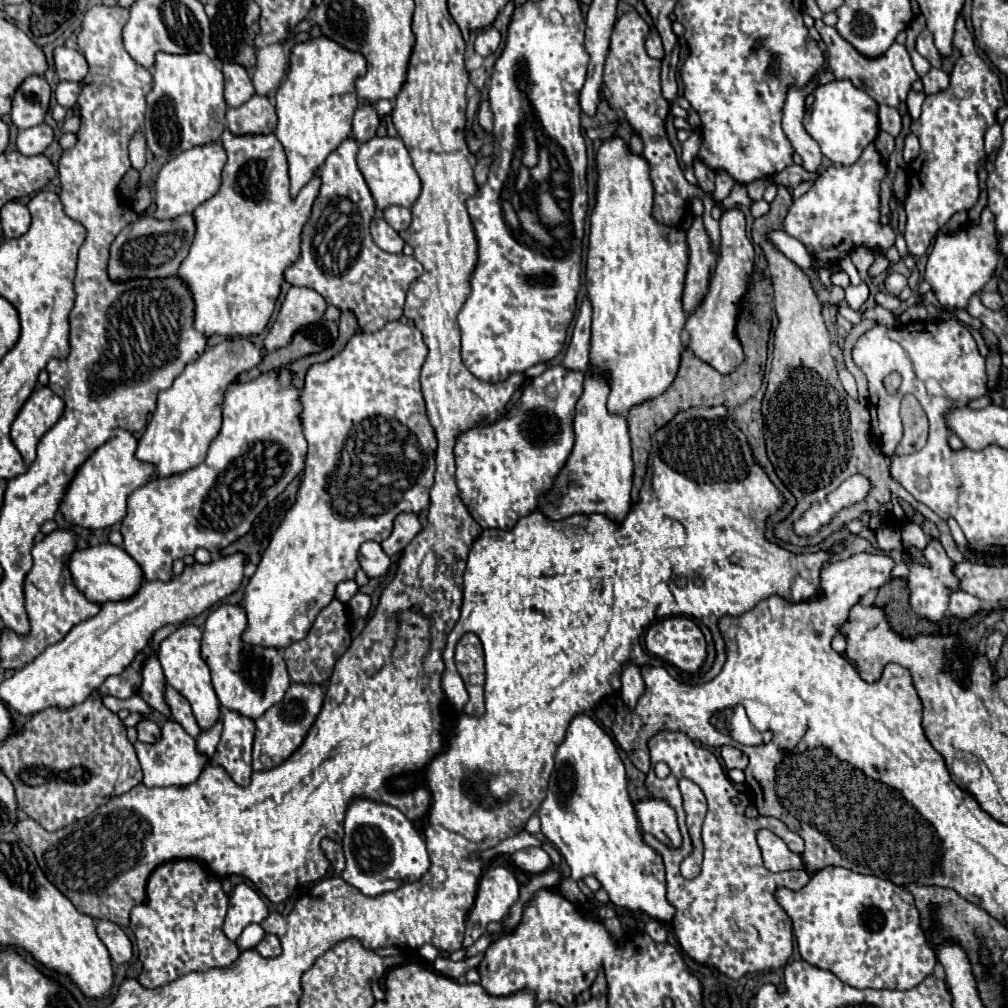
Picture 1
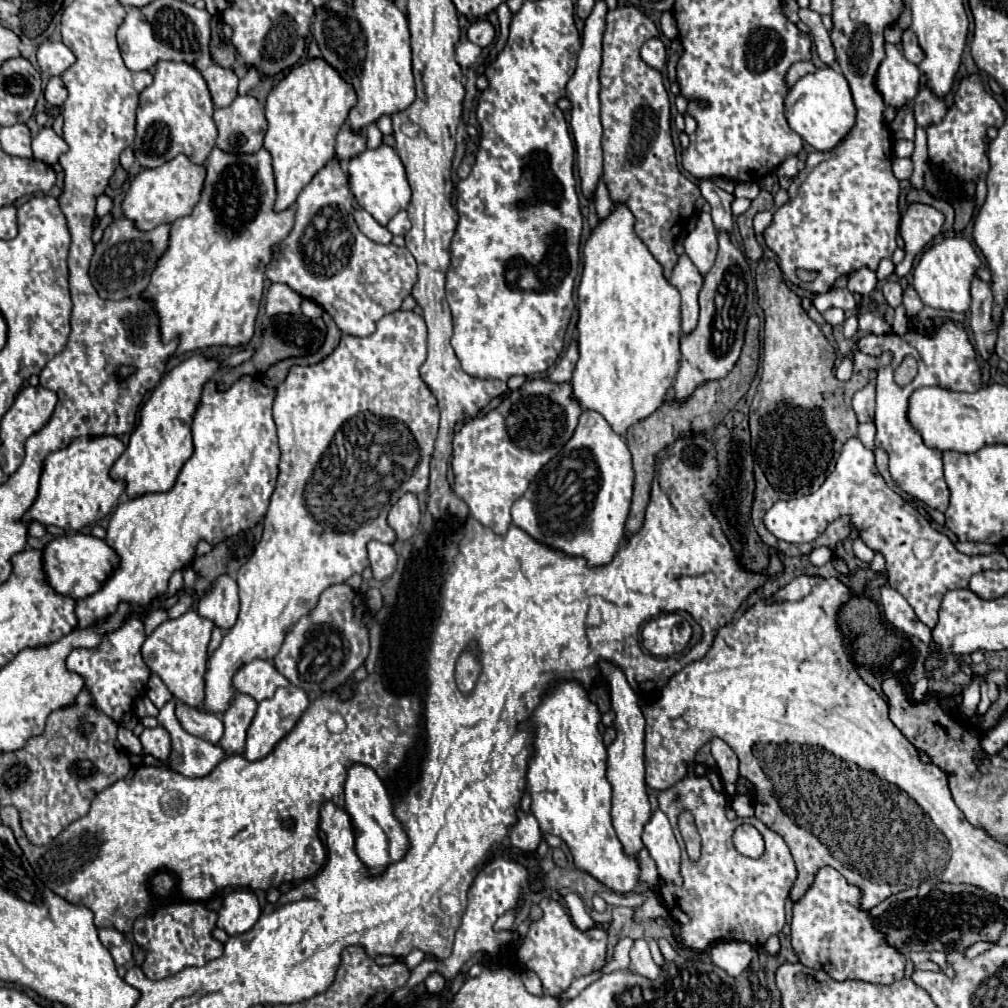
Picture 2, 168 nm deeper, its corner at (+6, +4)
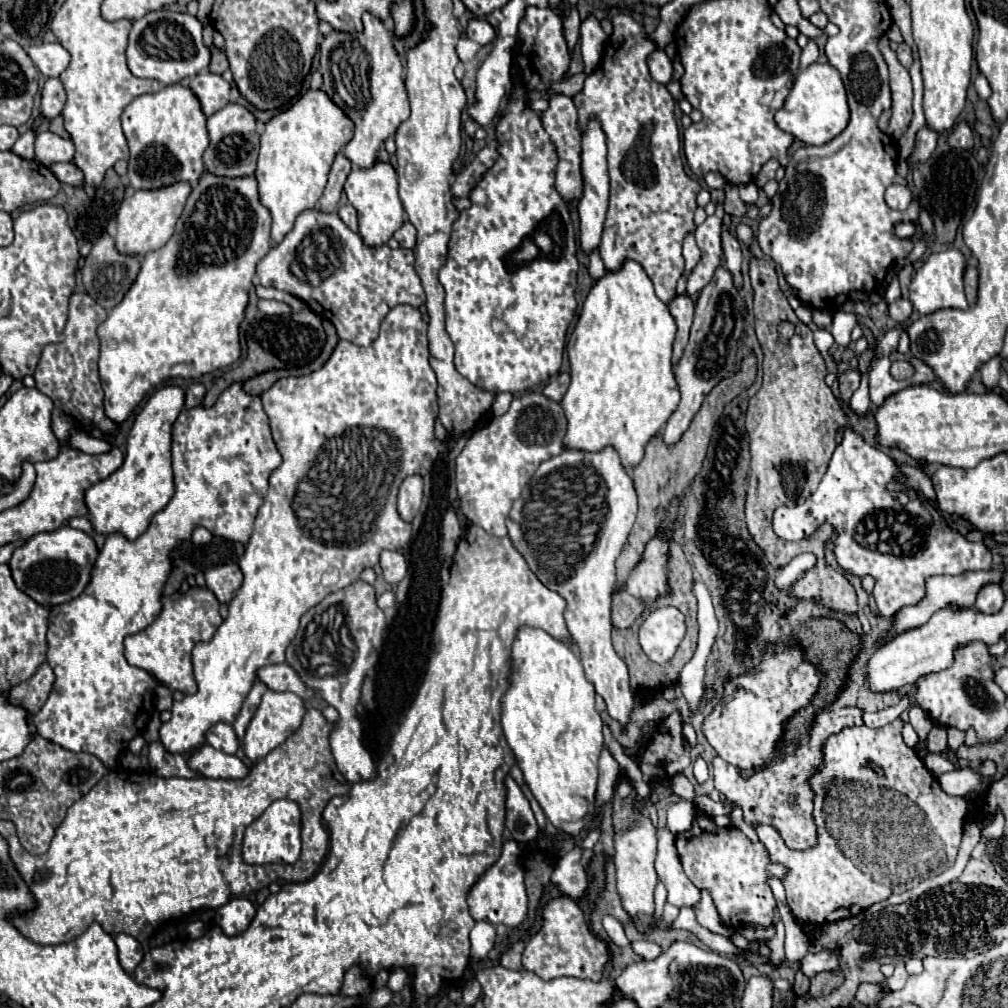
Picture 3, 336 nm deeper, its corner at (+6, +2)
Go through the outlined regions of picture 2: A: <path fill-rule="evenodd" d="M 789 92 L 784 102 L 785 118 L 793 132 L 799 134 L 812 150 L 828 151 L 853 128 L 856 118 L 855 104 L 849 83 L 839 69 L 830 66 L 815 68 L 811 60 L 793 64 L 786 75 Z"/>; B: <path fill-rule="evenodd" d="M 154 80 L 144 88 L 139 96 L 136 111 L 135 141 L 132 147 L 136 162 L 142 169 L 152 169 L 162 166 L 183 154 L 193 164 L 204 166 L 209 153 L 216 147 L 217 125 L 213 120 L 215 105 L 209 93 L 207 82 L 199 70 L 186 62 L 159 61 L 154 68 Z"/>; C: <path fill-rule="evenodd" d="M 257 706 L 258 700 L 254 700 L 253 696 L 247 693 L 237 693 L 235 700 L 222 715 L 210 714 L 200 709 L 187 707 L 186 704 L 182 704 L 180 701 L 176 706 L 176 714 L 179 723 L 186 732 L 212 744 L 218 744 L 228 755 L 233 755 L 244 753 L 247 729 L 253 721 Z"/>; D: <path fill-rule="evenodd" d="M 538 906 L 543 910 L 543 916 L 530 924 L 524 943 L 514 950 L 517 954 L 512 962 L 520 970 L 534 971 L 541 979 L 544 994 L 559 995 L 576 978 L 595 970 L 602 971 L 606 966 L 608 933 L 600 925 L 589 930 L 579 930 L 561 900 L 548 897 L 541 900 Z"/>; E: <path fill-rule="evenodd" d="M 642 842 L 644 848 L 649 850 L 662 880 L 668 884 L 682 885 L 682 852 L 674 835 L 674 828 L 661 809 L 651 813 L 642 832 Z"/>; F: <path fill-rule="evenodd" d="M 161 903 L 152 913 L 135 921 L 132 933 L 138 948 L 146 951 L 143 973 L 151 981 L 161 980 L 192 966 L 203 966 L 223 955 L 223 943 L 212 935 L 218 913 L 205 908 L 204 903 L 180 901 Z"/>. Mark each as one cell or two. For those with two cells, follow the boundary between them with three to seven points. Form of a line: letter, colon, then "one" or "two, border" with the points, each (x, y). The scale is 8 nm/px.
A: two, border (816, 69), (806, 73), (789, 87)
B: one
C: two, border (222, 715), (223, 732), (218, 743)
D: one
E: one
F: one

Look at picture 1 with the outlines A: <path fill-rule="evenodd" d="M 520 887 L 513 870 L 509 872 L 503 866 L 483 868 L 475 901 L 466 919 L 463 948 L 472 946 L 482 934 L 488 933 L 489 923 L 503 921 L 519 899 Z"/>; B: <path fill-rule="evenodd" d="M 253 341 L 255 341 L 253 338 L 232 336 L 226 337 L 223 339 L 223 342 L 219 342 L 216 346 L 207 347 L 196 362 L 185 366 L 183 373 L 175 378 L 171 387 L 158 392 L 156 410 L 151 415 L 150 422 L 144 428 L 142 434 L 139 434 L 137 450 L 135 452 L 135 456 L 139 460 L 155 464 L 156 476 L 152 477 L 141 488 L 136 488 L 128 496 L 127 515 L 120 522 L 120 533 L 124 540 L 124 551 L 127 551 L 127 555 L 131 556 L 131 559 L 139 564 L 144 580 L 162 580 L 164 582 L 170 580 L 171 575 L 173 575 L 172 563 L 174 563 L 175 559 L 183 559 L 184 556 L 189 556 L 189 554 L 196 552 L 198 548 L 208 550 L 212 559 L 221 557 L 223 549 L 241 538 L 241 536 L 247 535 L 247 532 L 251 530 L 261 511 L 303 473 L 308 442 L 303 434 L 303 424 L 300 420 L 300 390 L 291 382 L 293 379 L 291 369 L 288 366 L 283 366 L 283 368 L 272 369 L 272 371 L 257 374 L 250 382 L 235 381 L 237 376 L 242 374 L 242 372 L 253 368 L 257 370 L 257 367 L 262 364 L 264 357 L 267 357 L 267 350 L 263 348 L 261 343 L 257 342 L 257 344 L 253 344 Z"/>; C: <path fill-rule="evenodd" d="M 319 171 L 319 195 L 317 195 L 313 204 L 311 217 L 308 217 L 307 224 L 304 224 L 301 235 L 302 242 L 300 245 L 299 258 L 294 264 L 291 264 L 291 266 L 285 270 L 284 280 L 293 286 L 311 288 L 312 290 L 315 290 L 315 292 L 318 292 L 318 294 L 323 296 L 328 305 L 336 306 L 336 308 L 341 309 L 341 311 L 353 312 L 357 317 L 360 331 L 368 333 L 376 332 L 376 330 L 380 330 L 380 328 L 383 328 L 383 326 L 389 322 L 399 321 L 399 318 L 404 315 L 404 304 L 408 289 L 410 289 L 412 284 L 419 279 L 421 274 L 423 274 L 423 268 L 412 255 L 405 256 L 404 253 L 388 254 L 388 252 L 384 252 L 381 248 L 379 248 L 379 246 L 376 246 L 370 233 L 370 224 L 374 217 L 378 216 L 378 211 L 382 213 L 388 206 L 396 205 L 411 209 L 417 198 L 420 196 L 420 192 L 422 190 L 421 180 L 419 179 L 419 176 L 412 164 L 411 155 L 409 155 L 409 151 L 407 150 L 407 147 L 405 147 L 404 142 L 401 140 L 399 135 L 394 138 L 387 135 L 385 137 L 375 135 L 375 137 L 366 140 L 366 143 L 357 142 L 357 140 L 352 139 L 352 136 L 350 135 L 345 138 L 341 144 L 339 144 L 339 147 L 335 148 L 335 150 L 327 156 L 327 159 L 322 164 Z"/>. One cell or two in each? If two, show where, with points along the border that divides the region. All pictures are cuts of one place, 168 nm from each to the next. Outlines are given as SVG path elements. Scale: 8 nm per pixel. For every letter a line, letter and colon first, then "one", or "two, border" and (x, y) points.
A: one
B: two, border (234, 381), (224, 391), (222, 423), (206, 449), (202, 461), (178, 473), (156, 475)
C: two, border (360, 143), (356, 152), (356, 164), (364, 177), (377, 211)

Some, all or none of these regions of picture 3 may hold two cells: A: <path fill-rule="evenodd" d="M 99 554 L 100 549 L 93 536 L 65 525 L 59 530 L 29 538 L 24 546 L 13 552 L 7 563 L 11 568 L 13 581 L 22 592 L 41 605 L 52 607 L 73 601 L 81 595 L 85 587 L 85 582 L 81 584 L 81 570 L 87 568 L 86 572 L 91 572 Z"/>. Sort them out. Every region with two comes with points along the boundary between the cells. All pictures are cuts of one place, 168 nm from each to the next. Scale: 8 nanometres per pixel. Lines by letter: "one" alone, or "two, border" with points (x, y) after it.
A: one

